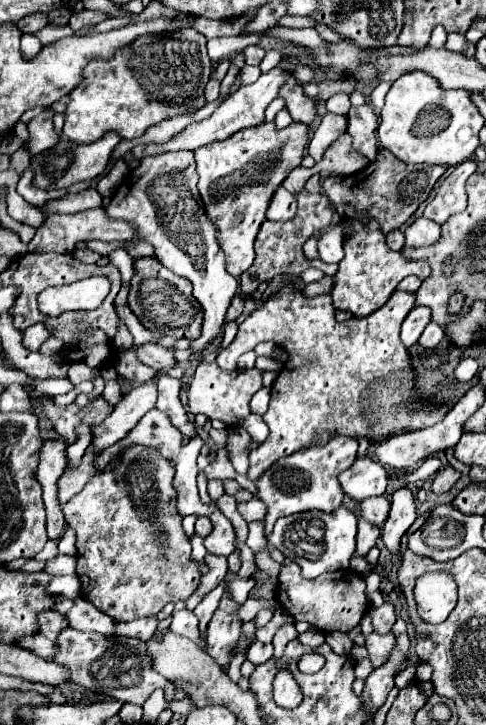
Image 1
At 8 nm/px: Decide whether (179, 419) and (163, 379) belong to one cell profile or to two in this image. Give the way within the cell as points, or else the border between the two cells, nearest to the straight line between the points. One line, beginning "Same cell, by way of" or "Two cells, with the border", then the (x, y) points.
Same cell, by way of (170, 399)

